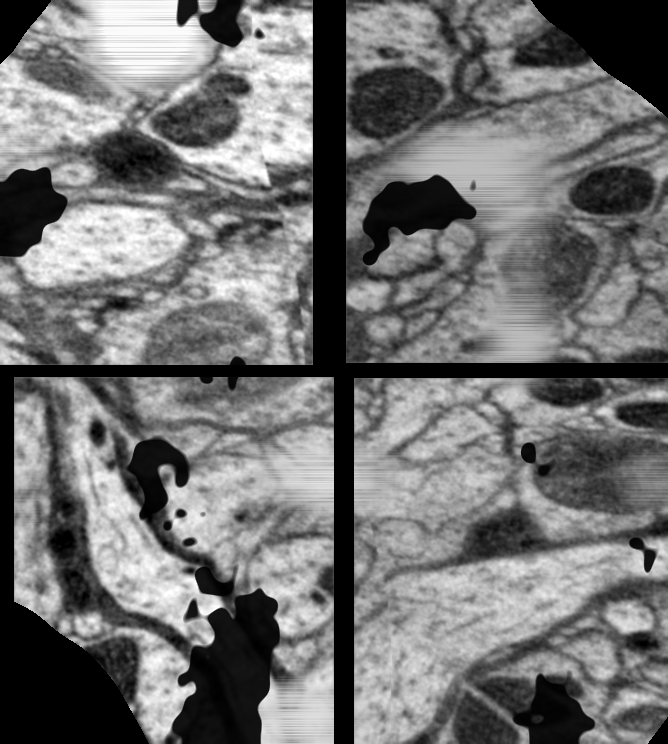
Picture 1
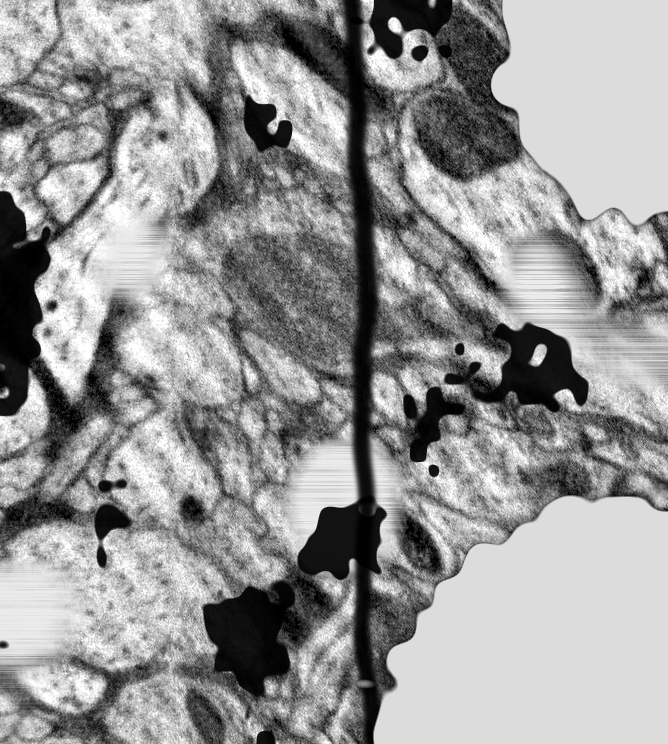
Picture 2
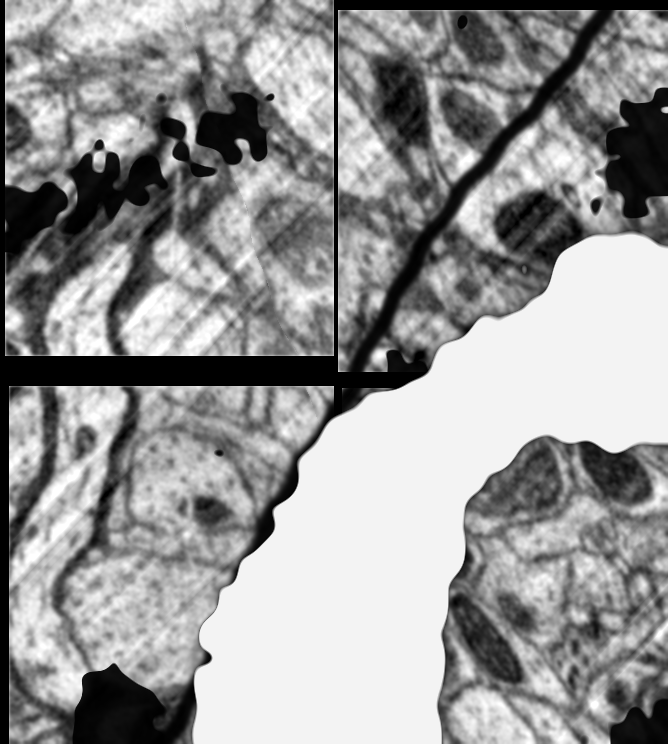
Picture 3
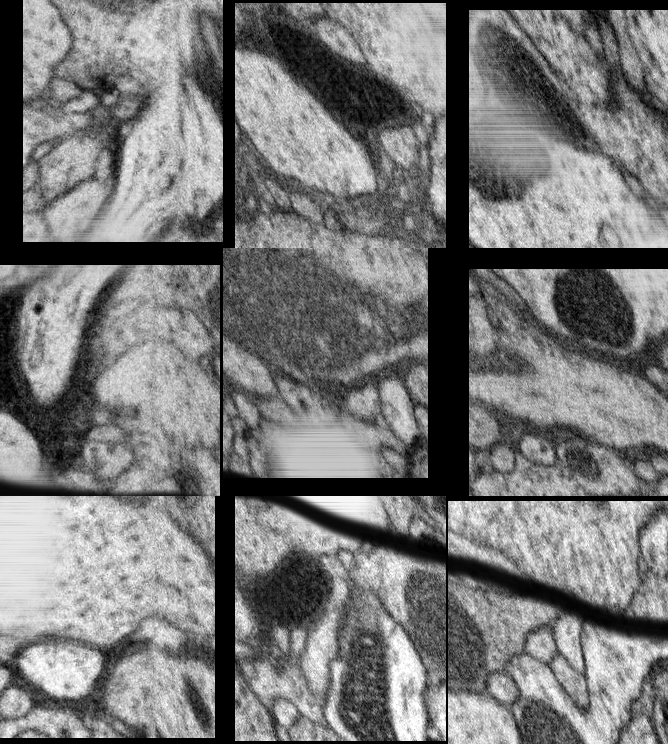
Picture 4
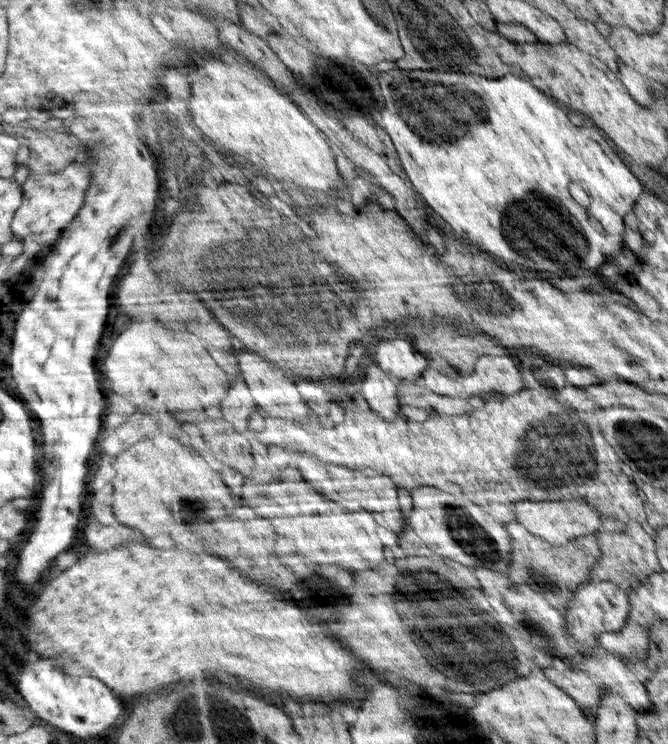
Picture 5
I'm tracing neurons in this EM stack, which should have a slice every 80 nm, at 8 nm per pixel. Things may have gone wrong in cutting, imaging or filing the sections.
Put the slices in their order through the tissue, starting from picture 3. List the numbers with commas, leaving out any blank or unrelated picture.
3, 1, 5, 2, 4

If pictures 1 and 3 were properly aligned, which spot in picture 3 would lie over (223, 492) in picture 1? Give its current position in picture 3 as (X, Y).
(194, 343)

